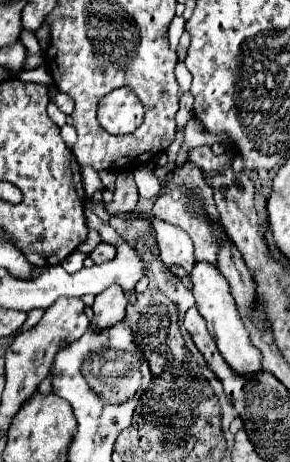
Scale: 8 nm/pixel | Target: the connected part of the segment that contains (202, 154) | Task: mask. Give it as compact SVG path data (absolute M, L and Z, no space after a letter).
M200 146L200 148L190 150L190 162L194 162L202 170L216 170L220 164L230 164L232 158L230 158L230 154L216 156L216 154L212 154L210 146Z

